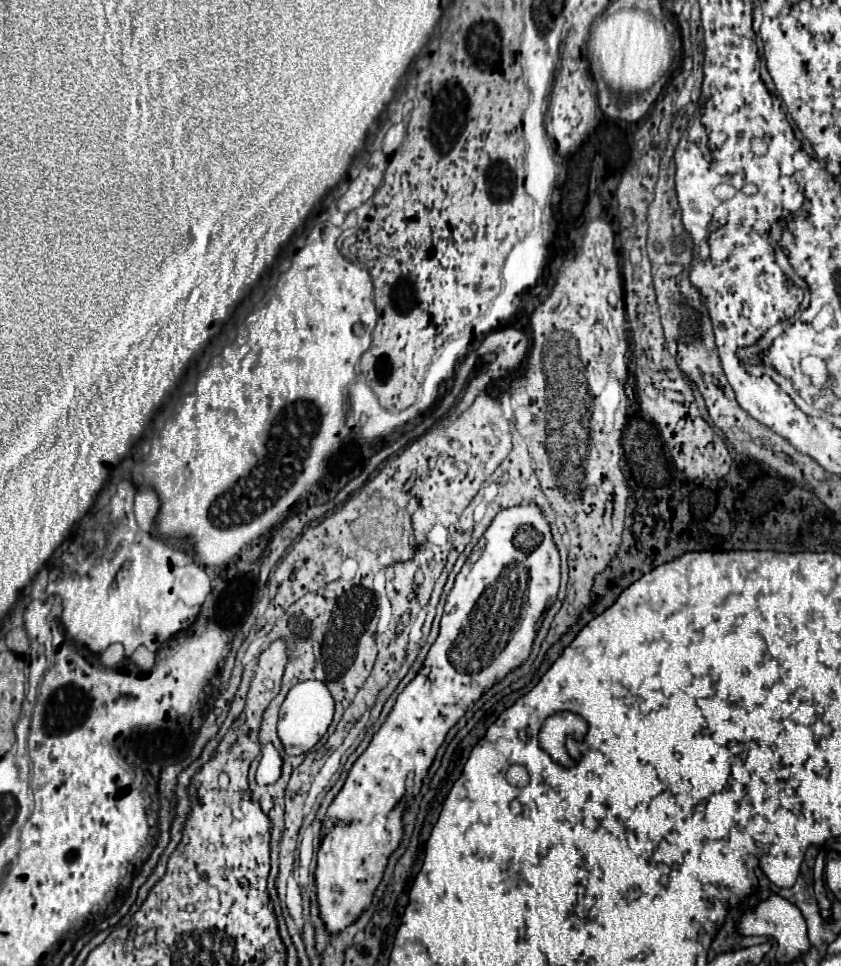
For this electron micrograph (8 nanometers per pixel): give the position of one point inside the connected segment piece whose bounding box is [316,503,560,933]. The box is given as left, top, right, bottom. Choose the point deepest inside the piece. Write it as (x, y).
(511, 578)

